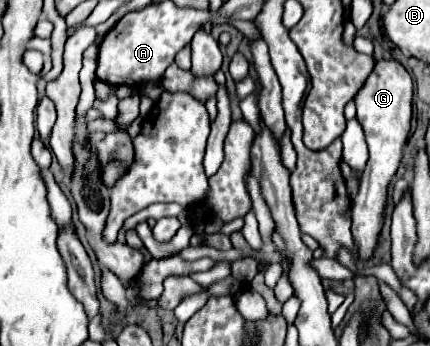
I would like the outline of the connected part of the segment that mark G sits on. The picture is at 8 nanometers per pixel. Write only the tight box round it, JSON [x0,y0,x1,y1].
[351,60,413,260]

